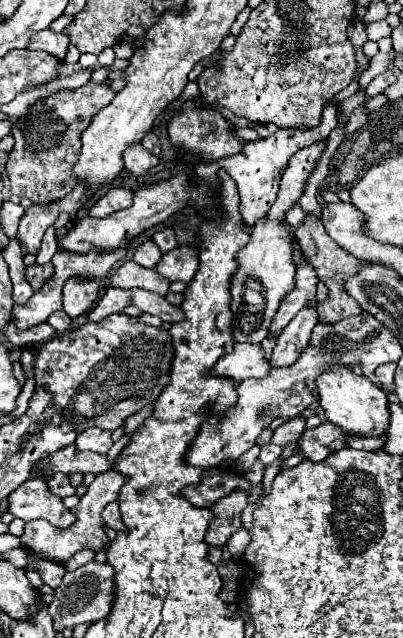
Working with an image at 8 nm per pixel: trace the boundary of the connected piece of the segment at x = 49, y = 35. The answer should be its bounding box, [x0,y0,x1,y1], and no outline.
[26,29,70,59]

